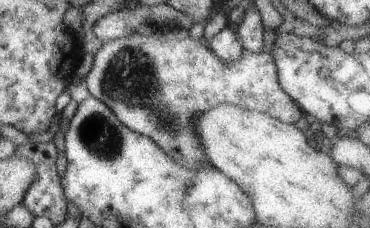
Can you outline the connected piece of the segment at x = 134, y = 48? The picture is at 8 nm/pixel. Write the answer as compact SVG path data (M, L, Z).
M132 33L130 36L127 36L125 39L116 41L114 44L105 45L101 47L98 52L94 55L94 64L90 72L83 79L86 82L86 86L92 95L92 97L98 98L104 102L106 106L116 115L116 118L120 120L126 128L132 129L134 132L137 132L139 135L148 137L152 139L174 162L183 165L184 168L198 170L208 169L209 167L214 168L213 164L210 162L210 159L206 156L206 153L203 149L203 144L201 143L200 137L197 135L197 117L201 114L204 114L206 111L209 111L213 107L216 107L219 104L234 105L246 110L258 111L259 113L266 113L272 118L280 120L280 122L294 125L302 116L305 116L305 112L299 108L299 106L292 100L287 92L283 91L281 84L278 82L277 77L277 66L274 62L274 57L268 50L262 52L253 53L249 50L243 49L241 57L237 61L232 61L231 63L224 63L223 60L220 60L203 41L203 39L193 39L188 36L184 40L177 42L169 42L158 36L149 35L145 37L139 33Z

